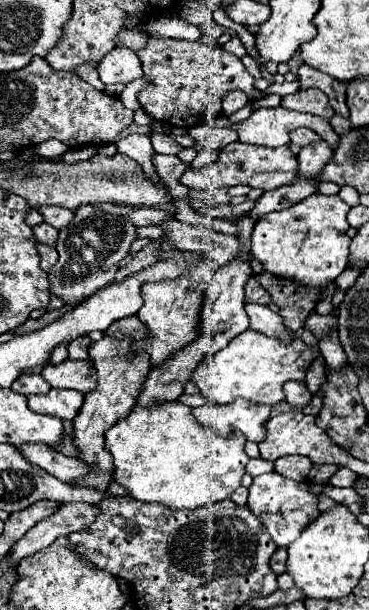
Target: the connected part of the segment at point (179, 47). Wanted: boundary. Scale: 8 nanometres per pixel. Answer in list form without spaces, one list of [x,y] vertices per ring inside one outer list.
[[[149,37],[147,47],[137,51],[149,85],[137,95],[141,107],[155,121],[171,127],[193,127],[199,123],[211,123],[221,115],[223,97],[229,91],[245,91],[249,99],[265,97],[263,91],[253,89],[255,79],[245,71],[239,57],[229,55],[223,47],[209,47],[205,43],[189,43],[177,39]]]

